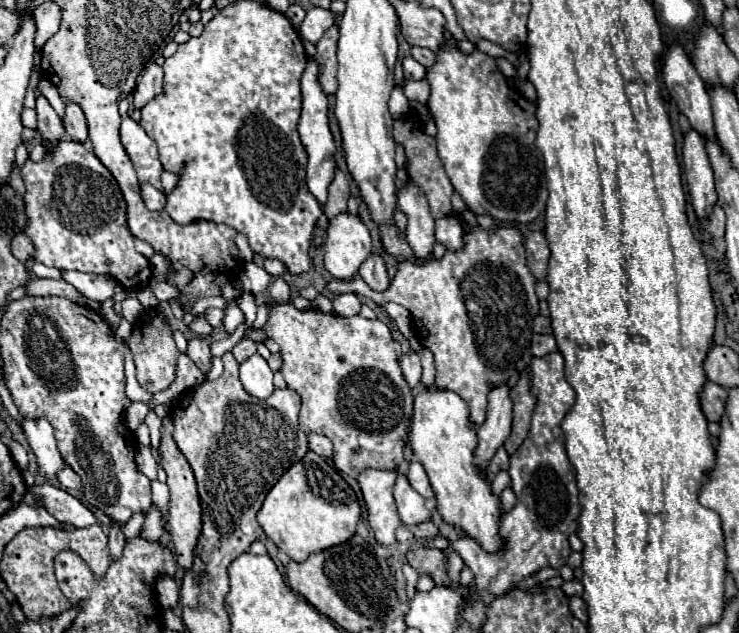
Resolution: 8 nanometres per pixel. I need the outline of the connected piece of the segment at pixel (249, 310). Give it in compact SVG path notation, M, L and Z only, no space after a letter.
M241 290L241 296L239 296L239 308L243 310L245 314L245 324L251 327L256 319L257 304L255 302L255 296Z

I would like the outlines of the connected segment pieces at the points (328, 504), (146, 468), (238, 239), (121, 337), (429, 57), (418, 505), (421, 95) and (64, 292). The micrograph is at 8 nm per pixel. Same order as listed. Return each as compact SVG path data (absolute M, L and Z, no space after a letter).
M309 450L267 492L257 512L257 522L279 550L295 562L305 562L309 554L349 540L355 534L359 516L361 508L351 486L325 458Z
M137 446L137 454L135 454L135 462L139 466L139 470L149 478L149 480L155 480L157 478L157 460L151 452L149 446Z
M237 233L234 240L238 248L239 259L245 263L252 262L254 253L249 246L246 236L241 233Z
M122 317L120 325L114 330L114 334L118 341L128 342L132 331L133 325L127 322L127 320Z
M413 46L413 48L411 48L411 56L413 56L419 64L423 64L425 68L429 68L429 66L435 62L435 52L431 52L429 48Z
M397 468L397 482L393 486L393 496L397 502L397 510L399 516L403 520L403 524L419 524L431 518L429 510L425 508L425 500L423 496L419 496L411 484L407 482L407 476Z
M409 80L409 82L403 86L403 94L405 94L409 100L417 100L417 102L425 104L427 98L429 98L429 84L427 84L425 80L419 80L419 82Z
M31 276L31 280L25 282L25 290L27 290L27 296L65 296L65 298L69 298L69 300L73 300L77 304L83 304L87 308L93 308L93 310L101 308L101 304L83 298L65 280L43 280L43 278Z

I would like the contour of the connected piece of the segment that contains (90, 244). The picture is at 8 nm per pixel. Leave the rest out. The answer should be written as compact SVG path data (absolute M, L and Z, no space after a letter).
M63 140L53 154L45 156L41 162L27 160L21 168L21 178L27 186L27 228L25 234L33 242L33 260L59 270L77 270L89 274L109 274L125 290L135 288L135 292L149 286L151 262L147 256L135 250L133 236L127 228L127 202L119 192L119 184L111 172L101 164L101 160L83 148L79 142Z

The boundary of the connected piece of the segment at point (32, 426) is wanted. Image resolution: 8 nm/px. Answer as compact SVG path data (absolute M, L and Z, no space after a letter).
M23 418L21 428L23 428L23 434L25 434L33 454L37 456L39 468L45 474L45 478L55 478L57 470L61 470L65 466L65 462L57 450L51 424L43 418L35 418L35 420Z

